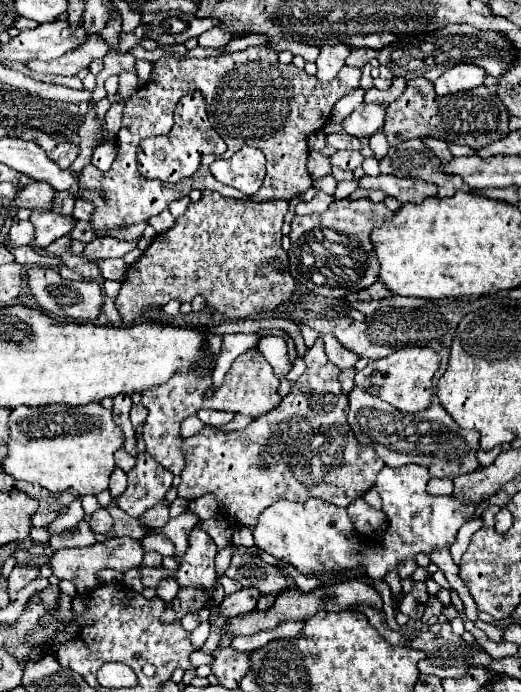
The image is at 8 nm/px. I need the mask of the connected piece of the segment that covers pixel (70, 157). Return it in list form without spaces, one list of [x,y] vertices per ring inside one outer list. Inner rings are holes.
[[[72,142],[58,144],[52,152],[48,152],[48,158],[52,162],[56,162],[60,168],[70,168],[70,164],[76,160],[76,156],[78,156],[78,144],[72,144]]]

